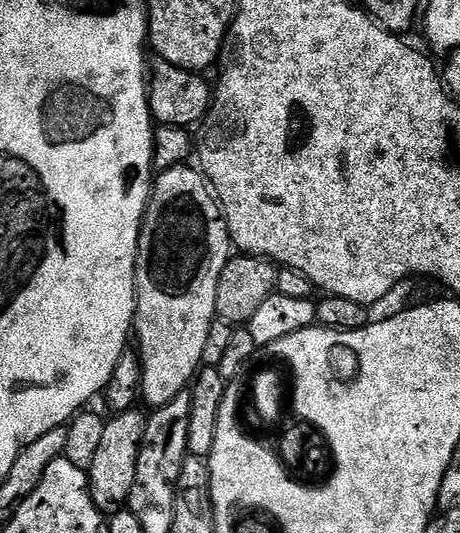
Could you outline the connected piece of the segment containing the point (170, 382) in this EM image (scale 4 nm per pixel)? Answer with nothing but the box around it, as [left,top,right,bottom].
[134,163,234,410]

